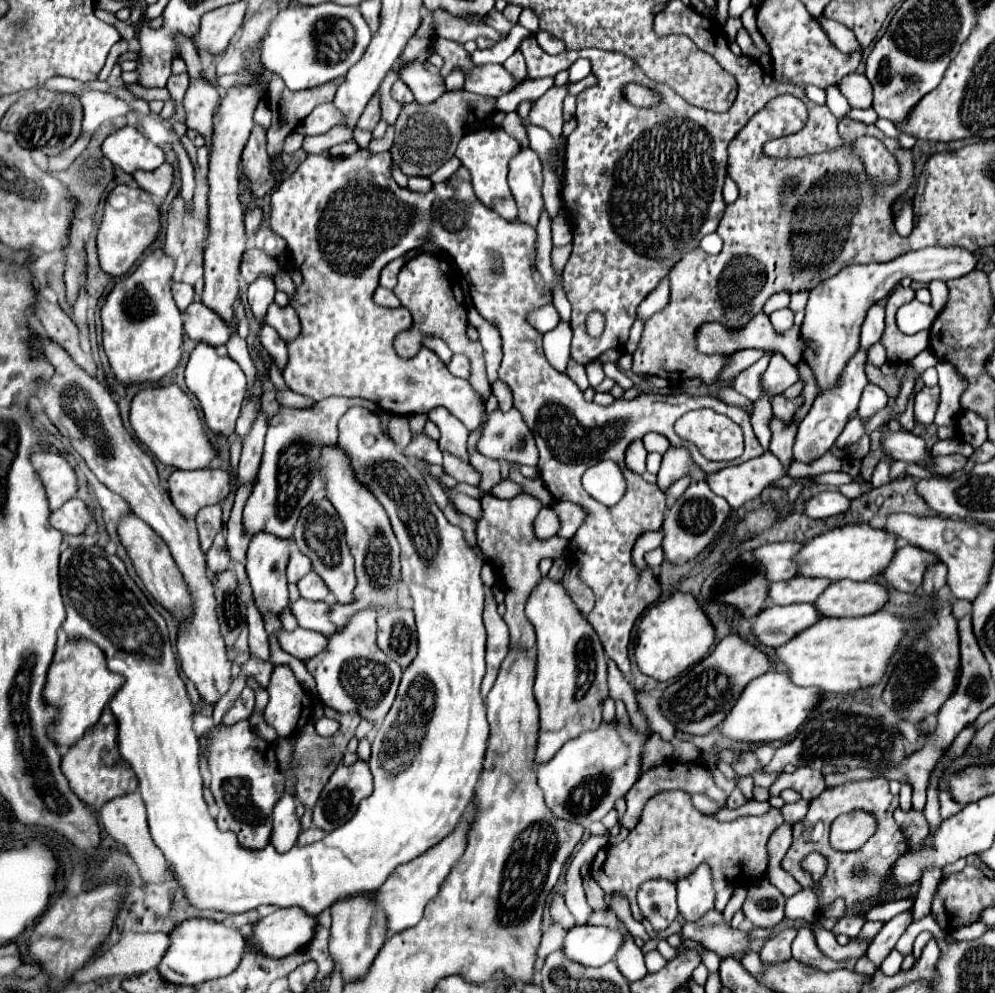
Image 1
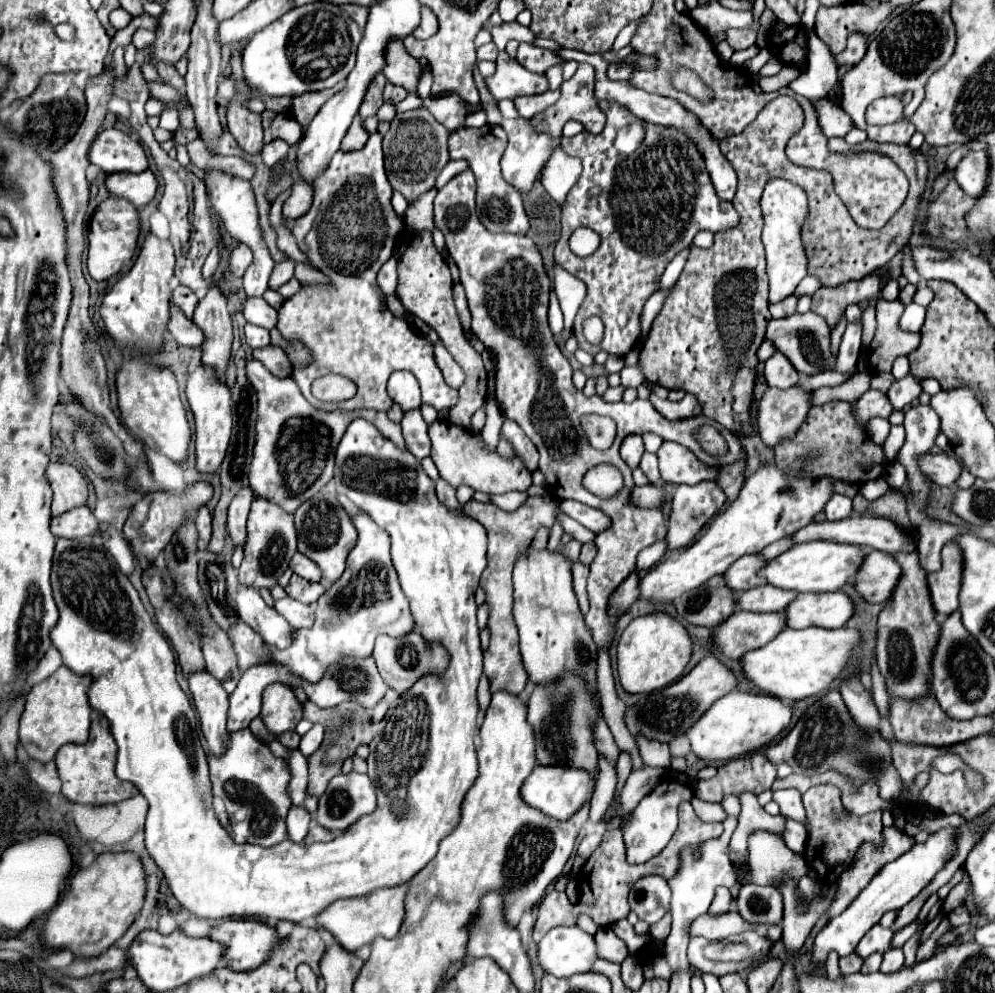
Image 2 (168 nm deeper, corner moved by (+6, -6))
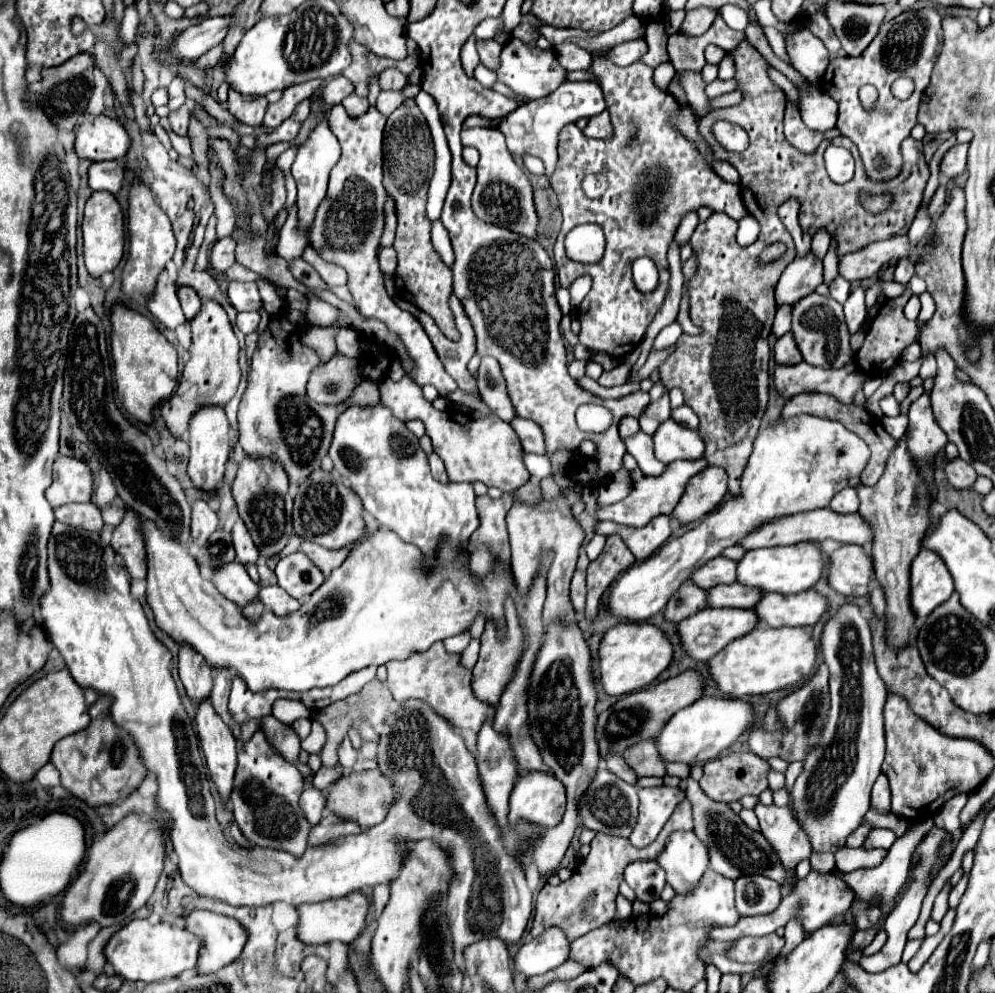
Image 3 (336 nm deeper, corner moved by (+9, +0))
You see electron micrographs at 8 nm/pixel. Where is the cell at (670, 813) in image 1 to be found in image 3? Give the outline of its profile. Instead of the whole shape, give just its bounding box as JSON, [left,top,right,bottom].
[531,800,693,940]

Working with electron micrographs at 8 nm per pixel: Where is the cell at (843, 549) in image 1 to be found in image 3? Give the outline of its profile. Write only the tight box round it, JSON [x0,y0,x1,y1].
[737,542,825,594]

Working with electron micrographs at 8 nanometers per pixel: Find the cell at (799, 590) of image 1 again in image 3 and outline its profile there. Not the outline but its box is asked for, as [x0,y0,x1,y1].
[707,582,761,608]

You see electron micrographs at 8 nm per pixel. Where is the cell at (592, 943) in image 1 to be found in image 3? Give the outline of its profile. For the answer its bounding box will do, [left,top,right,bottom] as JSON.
[513,928,569,976]

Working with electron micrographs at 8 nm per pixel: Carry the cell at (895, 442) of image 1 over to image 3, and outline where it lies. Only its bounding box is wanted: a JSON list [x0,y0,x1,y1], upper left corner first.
[945,458,977,488]

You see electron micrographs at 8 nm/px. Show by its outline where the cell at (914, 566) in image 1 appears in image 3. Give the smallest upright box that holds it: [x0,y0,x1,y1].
[827,544,873,596]

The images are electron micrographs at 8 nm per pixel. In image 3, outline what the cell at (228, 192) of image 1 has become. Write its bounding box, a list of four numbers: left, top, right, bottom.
[159,302,241,440]

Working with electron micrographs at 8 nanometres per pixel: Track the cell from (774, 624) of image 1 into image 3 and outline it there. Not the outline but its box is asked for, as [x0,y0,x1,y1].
[677,608,757,662]

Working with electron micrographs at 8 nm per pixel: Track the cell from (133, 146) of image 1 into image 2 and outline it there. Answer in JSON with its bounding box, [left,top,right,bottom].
[88,128,148,174]

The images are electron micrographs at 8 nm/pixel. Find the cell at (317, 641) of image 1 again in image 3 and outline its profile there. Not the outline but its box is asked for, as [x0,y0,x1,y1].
[213,562,259,608]

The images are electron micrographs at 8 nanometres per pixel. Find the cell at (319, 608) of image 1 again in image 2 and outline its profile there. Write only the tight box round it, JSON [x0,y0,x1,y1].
[274,598,314,630]

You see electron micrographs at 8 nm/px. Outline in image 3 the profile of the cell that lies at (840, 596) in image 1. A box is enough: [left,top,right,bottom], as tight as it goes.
[755,590,827,628]

